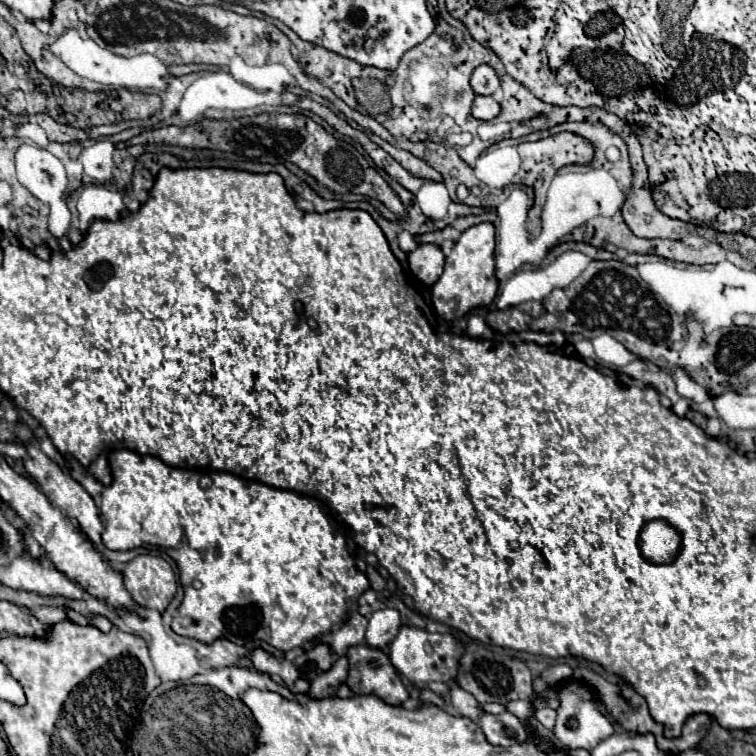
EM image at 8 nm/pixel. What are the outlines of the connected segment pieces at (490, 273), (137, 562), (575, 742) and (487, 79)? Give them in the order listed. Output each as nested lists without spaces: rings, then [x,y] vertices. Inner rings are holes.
[[[483,222],[477,226],[467,228],[457,244],[453,246],[451,254],[445,260],[445,272],[441,274],[439,282],[431,288],[431,302],[435,312],[445,320],[455,320],[469,314],[475,308],[489,306],[497,294],[497,278],[495,278],[495,226],[491,222]]]
[[[141,554],[127,562],[121,574],[125,590],[139,606],[163,612],[175,596],[177,580],[173,568],[161,556]]]
[[[575,680],[563,684],[559,688],[559,702],[561,702],[561,706],[557,708],[557,722],[555,722],[553,732],[563,748],[593,750],[601,740],[605,740],[607,736],[613,734],[613,724],[599,712],[599,704],[597,704],[593,692],[589,690],[589,686],[575,682]]]
[[[481,64],[473,70],[471,76],[471,88],[475,94],[493,94],[501,86],[495,70],[487,64]]]

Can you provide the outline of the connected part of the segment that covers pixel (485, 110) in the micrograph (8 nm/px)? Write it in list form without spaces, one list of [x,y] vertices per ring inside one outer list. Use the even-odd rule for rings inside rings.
[[[475,96],[471,114],[473,114],[477,120],[489,122],[489,120],[493,120],[493,118],[499,114],[499,110],[501,110],[501,106],[495,102],[493,96]]]

